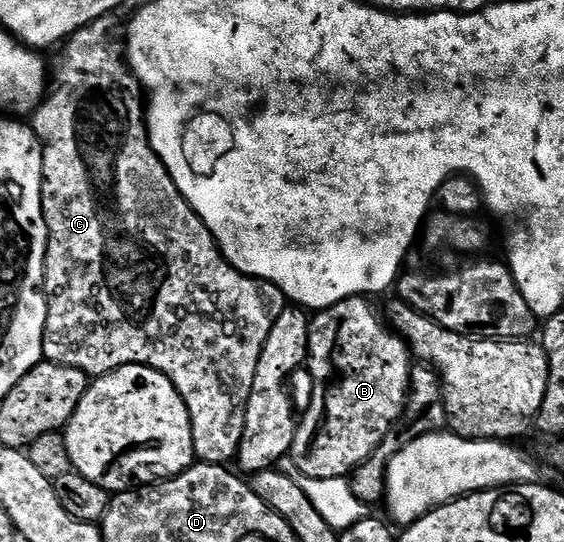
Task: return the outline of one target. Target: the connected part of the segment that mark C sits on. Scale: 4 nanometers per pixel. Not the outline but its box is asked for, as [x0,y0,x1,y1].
[33,16,288,466]

